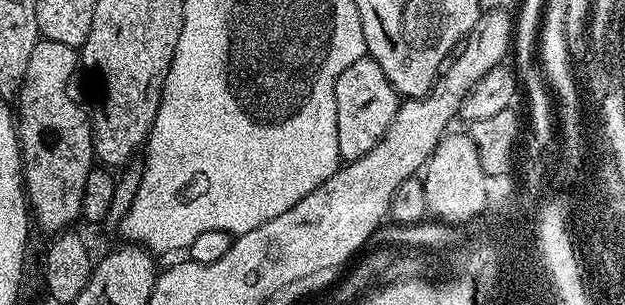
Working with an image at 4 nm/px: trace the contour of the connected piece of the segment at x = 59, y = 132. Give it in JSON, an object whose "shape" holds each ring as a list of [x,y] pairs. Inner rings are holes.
{"shape":[[[39,38],[32,49],[32,57],[28,57],[28,69],[24,73],[20,86],[16,91],[16,126],[18,141],[22,145],[22,178],[26,188],[26,198],[32,219],[50,233],[62,233],[69,223],[79,222],[82,214],[82,198],[84,197],[84,181],[88,181],[90,168],[95,166],[94,137],[92,123],[78,103],[66,90],[70,87],[70,78],[74,75],[74,66],[80,63],[77,50],[68,45],[60,45],[60,41]]]}

